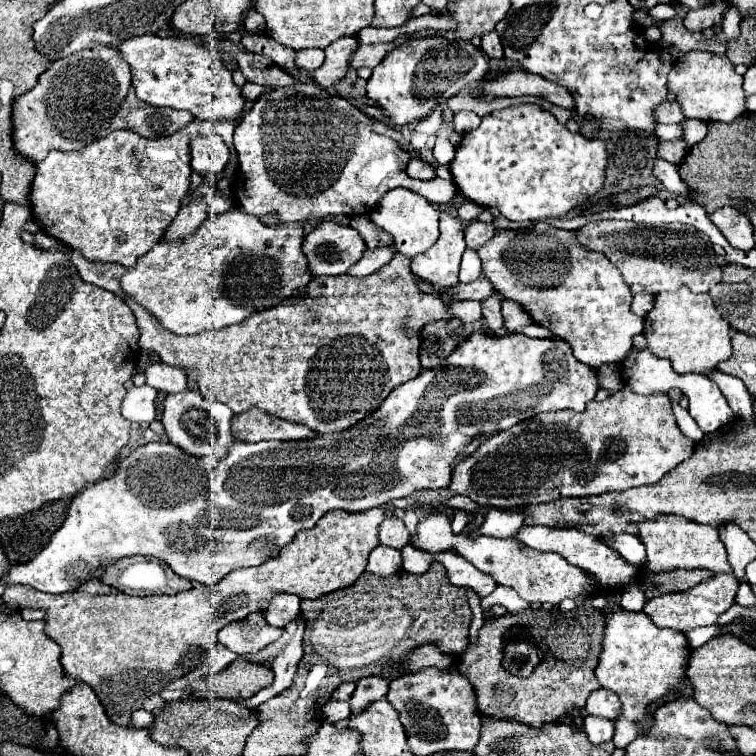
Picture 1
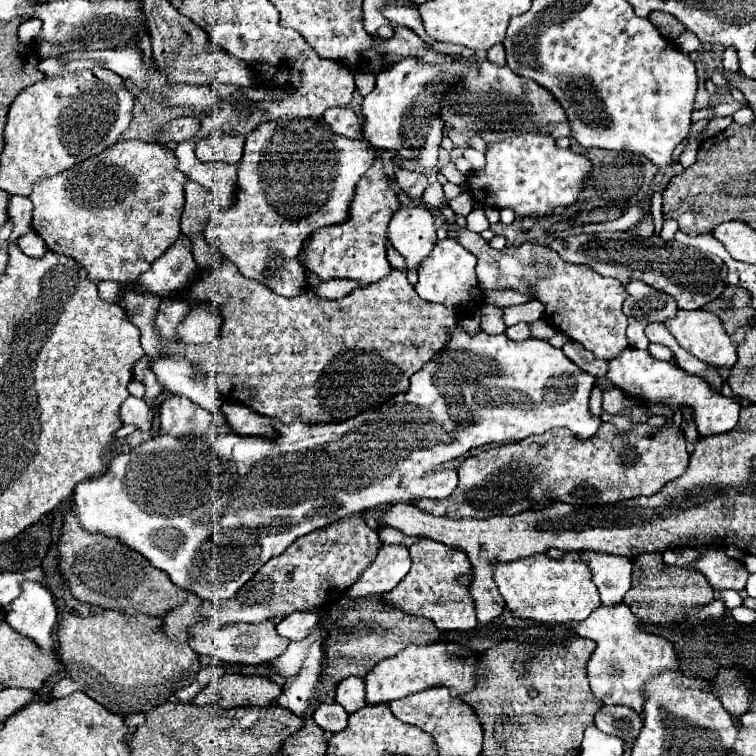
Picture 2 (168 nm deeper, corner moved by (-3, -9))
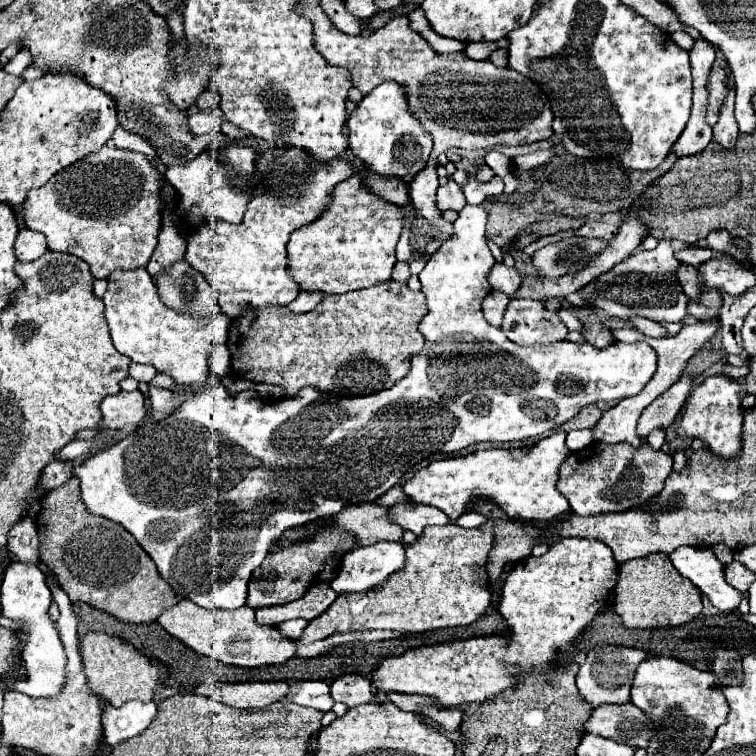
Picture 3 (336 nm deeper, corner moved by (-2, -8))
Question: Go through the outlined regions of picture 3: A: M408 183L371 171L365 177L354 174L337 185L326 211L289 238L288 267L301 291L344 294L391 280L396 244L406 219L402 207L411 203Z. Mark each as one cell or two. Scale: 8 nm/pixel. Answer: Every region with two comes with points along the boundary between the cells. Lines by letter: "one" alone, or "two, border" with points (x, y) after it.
A: two, border (363, 177), (363, 182), (378, 195), (402, 206)

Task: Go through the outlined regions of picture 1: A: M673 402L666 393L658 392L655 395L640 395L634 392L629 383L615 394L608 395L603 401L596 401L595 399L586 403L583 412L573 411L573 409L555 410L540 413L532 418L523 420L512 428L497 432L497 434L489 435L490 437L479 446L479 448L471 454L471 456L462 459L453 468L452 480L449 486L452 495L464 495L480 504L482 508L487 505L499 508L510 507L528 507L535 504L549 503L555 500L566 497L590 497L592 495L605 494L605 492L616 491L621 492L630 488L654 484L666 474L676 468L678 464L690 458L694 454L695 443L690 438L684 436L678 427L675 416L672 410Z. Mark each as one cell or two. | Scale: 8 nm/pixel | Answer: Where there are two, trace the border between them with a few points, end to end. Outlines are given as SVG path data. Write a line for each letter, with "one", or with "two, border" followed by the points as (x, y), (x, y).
A: one

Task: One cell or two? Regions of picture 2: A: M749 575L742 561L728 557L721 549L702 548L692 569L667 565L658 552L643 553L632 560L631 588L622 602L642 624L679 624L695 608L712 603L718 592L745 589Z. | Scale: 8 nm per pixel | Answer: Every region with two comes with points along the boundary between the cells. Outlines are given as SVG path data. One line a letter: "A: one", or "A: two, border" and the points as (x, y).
A: two, border (693, 569), (700, 572), (717, 592)

